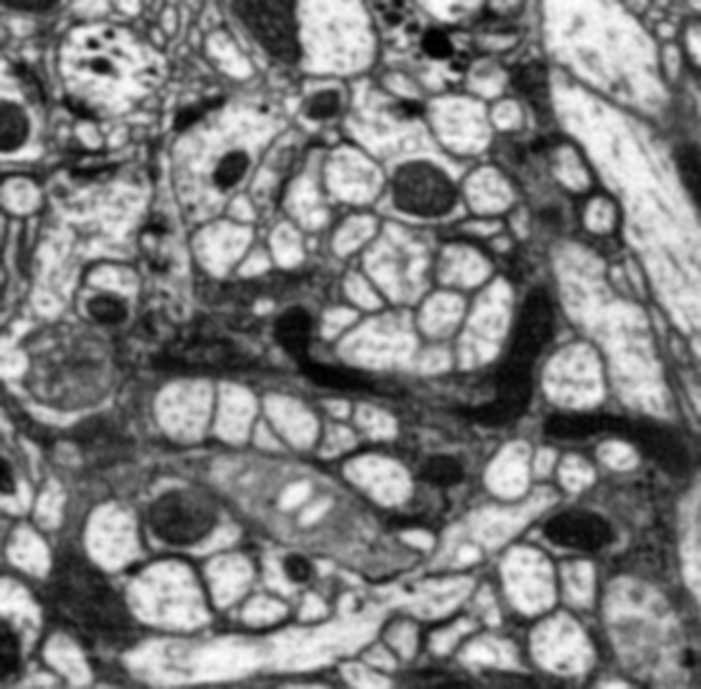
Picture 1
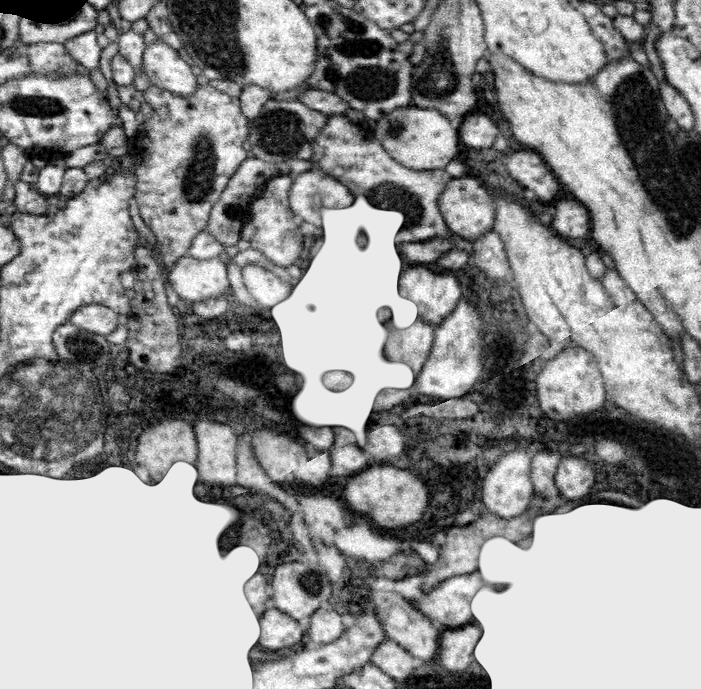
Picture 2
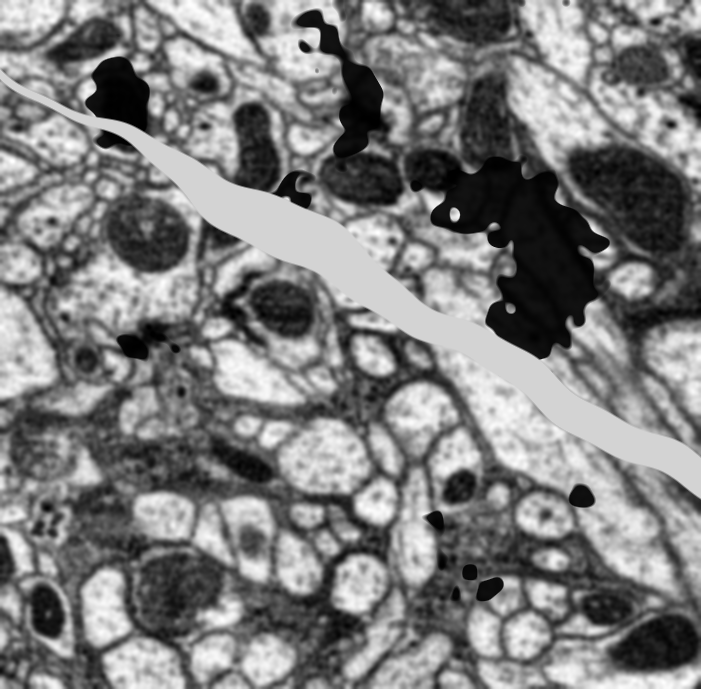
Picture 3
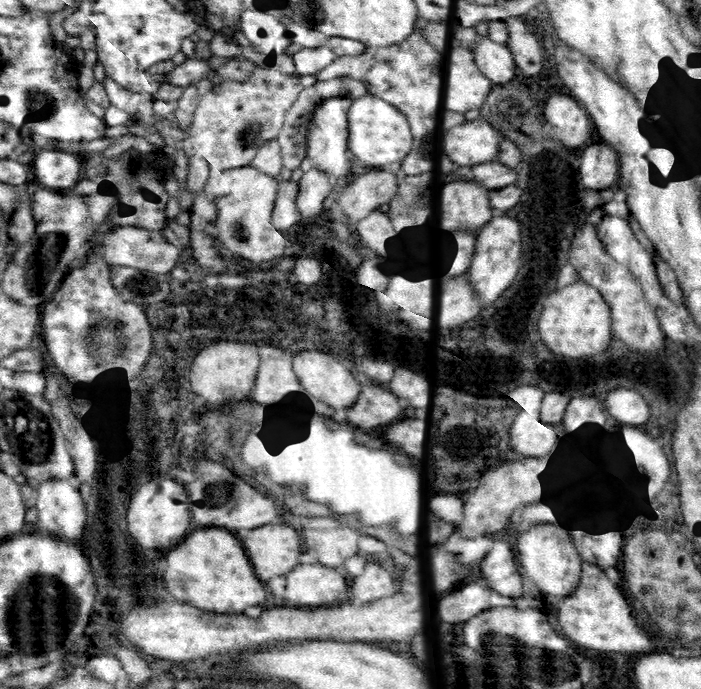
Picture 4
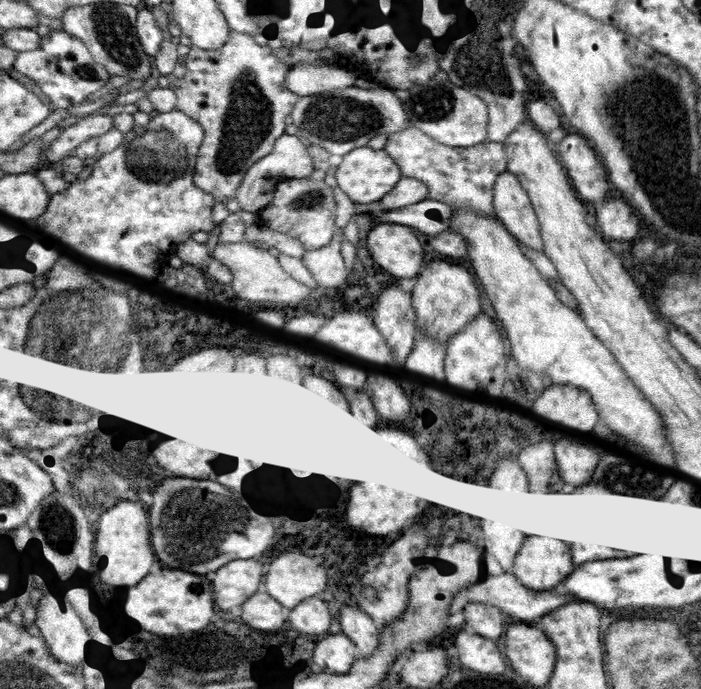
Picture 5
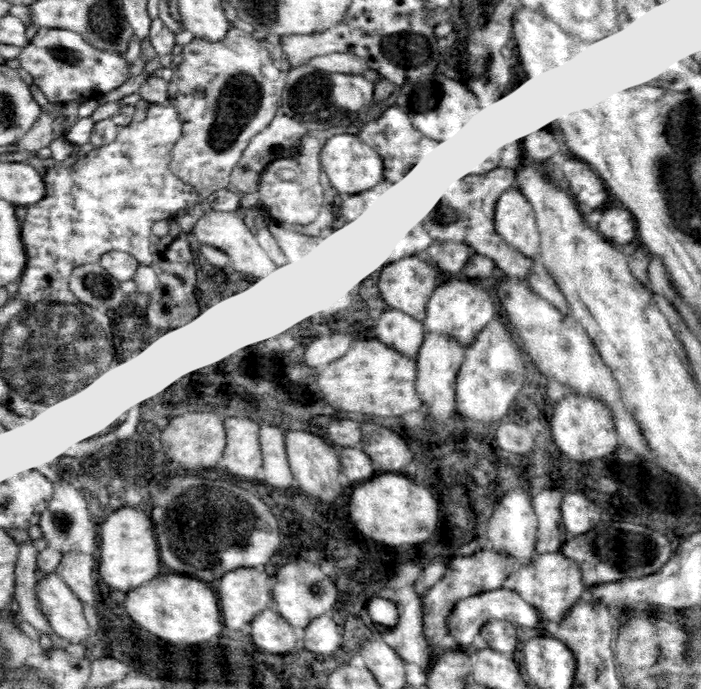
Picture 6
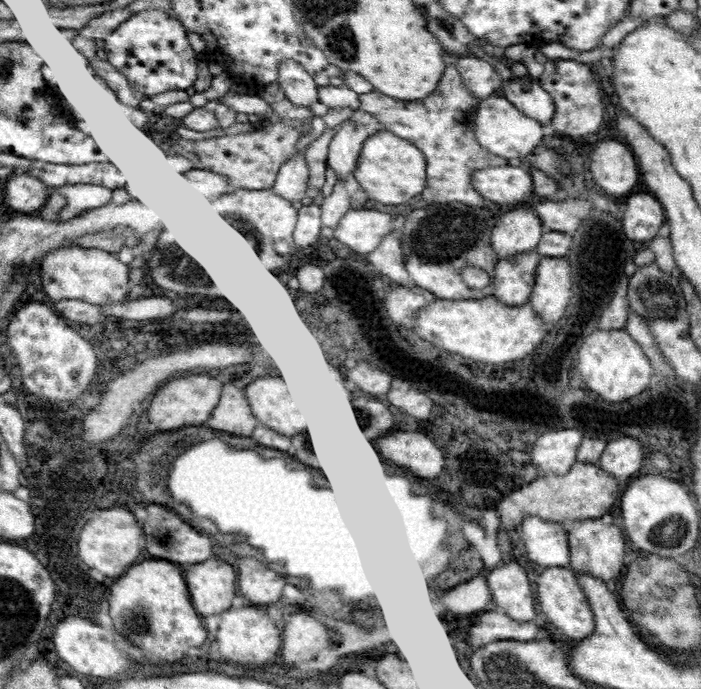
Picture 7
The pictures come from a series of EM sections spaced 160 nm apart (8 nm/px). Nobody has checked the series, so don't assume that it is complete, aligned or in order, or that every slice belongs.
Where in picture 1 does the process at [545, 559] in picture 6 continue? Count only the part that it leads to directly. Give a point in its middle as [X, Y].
[527, 578]

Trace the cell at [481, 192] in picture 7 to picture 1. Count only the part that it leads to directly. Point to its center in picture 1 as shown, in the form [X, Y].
[489, 192]

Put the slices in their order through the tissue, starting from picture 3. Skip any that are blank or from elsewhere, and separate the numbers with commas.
3, 5, 6, 2, 1, 4, 7

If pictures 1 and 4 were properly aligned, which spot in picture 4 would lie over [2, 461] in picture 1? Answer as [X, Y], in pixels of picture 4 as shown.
[42, 438]

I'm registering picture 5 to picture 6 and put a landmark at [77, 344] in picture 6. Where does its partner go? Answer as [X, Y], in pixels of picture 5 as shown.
[99, 329]

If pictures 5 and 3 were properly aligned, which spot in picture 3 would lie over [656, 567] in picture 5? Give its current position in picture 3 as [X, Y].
[630, 649]

